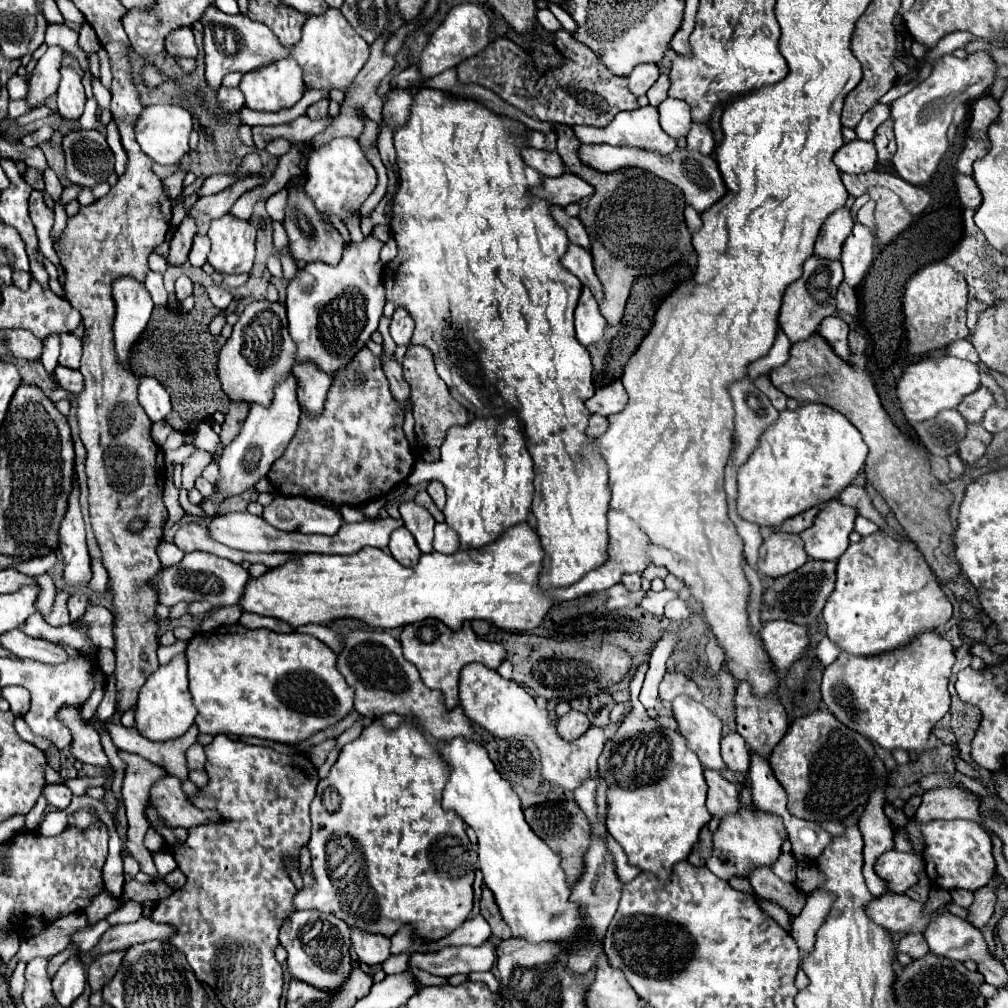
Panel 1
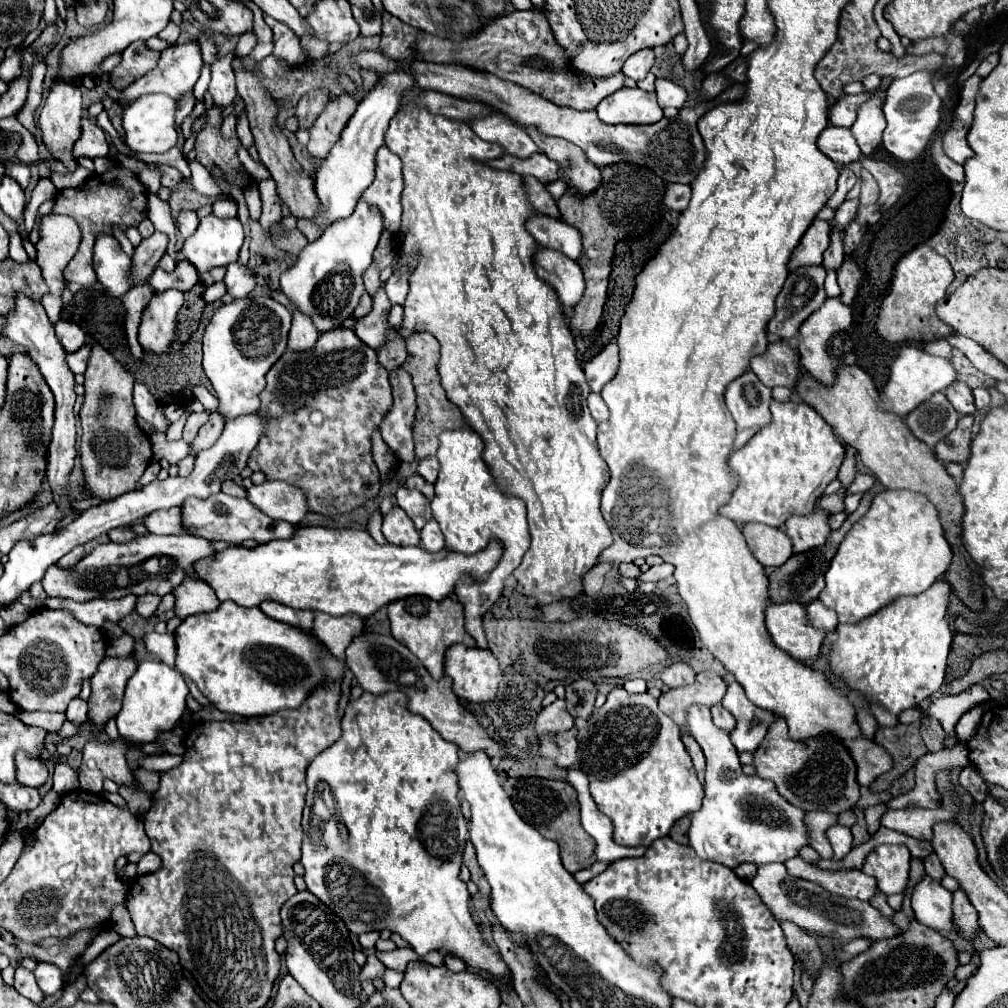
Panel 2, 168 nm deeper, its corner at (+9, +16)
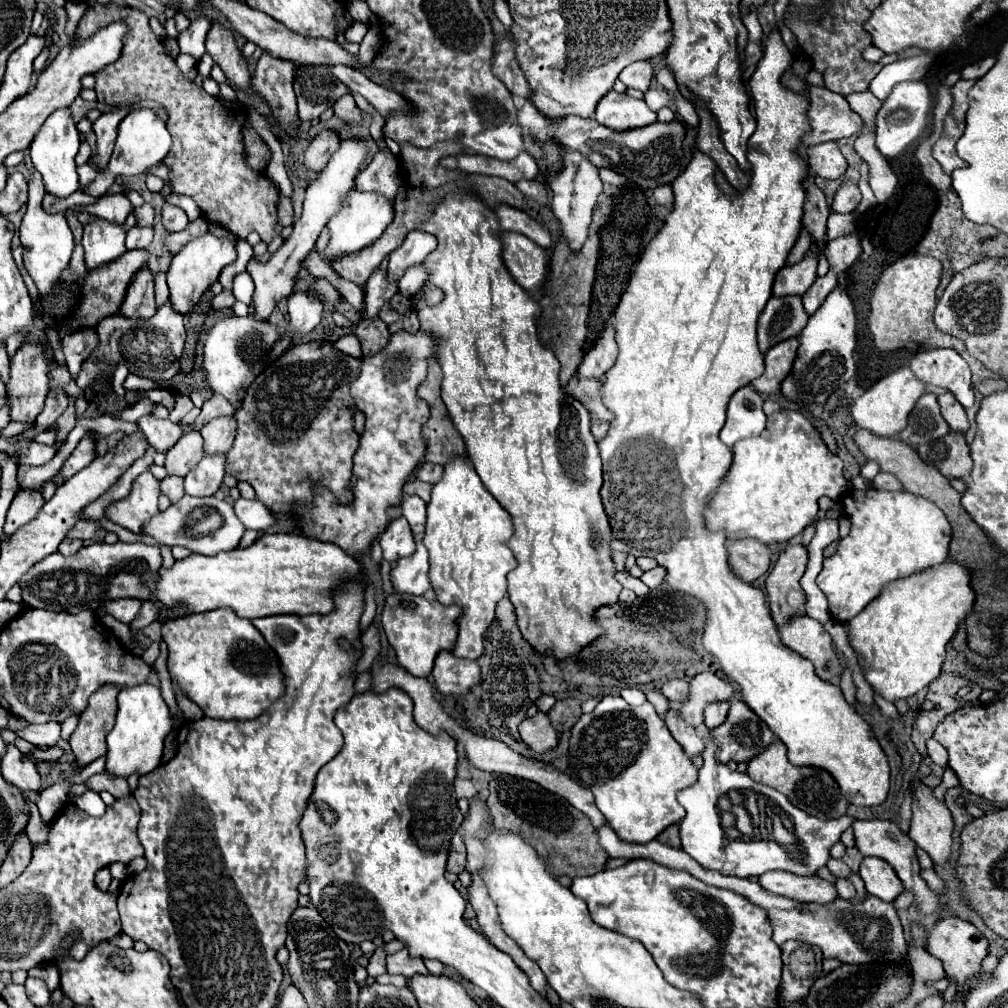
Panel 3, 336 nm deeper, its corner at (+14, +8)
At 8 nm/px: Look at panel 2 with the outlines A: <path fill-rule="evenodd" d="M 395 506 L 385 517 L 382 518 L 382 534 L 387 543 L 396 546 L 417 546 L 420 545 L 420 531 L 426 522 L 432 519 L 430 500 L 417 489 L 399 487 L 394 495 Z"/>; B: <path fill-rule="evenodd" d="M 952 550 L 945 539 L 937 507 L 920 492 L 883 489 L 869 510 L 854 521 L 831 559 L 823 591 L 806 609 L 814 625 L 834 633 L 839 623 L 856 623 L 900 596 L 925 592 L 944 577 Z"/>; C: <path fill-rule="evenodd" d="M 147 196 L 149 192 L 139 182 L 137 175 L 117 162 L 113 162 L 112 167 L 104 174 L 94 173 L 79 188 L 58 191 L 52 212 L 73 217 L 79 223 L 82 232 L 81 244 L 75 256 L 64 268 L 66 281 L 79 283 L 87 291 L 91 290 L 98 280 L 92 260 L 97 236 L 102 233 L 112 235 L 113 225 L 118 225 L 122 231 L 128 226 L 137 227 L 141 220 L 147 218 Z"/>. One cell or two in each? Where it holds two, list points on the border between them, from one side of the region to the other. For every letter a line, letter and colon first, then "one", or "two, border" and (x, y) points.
A: two, border (395, 504), (407, 514), (419, 531)
B: two, border (818, 599), (836, 613), (839, 622)
C: one

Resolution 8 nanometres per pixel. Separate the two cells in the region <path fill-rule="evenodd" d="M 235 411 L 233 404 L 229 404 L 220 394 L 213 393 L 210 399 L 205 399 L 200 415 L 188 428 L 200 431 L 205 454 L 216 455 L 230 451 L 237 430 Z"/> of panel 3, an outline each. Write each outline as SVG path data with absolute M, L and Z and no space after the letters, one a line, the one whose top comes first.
M213 393L210 399L205 399L204 405L201 406L200 415L196 417L193 424L190 424L188 430L201 431L201 428L210 420L231 415L235 411L233 404L229 404L229 401L220 394Z
M235 413L210 420L201 428L205 454L227 453L233 446L237 430Z

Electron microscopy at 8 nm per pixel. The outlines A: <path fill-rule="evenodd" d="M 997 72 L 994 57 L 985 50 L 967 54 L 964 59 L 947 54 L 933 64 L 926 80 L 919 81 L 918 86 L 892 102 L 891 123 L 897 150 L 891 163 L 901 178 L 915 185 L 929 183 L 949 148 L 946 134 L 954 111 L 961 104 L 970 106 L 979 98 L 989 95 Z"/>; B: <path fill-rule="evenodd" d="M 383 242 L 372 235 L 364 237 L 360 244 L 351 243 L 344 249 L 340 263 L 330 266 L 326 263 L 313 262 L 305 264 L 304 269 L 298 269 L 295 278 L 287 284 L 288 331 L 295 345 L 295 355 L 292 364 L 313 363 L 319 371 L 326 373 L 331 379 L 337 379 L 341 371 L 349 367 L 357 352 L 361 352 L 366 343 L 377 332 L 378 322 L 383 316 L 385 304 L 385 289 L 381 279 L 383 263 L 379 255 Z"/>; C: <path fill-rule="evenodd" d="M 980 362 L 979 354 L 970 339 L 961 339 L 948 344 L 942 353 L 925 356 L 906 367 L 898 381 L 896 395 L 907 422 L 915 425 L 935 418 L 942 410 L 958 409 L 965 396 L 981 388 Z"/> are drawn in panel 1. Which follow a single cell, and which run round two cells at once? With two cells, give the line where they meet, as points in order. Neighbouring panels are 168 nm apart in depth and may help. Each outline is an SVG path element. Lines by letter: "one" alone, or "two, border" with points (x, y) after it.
A: one
B: one
C: two, border (943, 352), (966, 359), (969, 358), (977, 364)

